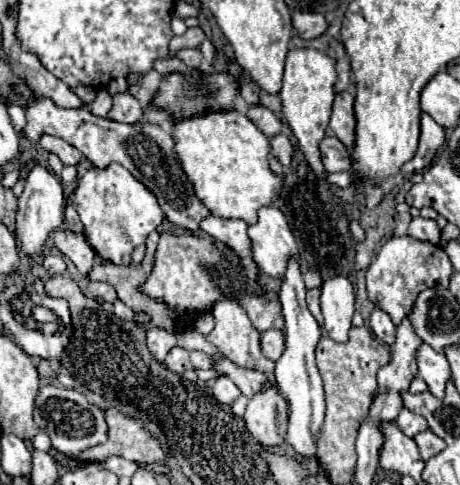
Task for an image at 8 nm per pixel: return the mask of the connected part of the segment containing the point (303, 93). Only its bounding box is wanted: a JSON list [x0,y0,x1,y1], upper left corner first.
[282,48,336,176]

